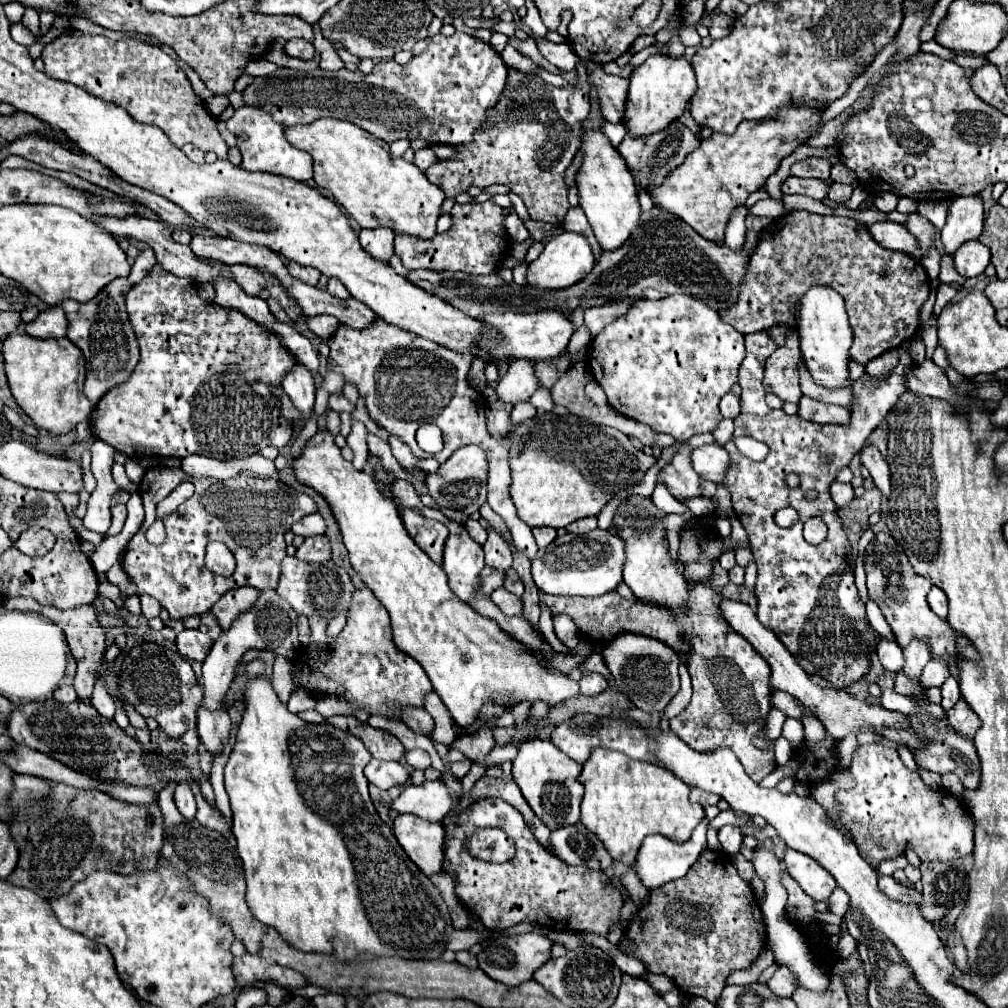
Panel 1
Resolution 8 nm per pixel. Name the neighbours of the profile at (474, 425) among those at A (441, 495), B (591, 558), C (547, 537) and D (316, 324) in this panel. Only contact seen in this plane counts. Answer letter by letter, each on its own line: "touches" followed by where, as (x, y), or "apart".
A: touches (463, 446)
B: touches (536, 555)
C: touches (534, 538)
D: touches (333, 333)

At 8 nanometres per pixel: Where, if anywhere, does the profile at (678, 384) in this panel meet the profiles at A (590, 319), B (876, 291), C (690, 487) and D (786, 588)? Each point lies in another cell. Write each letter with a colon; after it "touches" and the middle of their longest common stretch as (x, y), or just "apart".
A: touches (614, 320)
B: touches (729, 324)
C: touches (696, 434)
D: touches (742, 360)

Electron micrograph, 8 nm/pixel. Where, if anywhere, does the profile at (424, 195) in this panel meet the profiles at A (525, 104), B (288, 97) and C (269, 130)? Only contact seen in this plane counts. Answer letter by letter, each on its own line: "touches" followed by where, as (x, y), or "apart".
A: touches (434, 184)
B: touches (343, 120)
C: touches (300, 149)

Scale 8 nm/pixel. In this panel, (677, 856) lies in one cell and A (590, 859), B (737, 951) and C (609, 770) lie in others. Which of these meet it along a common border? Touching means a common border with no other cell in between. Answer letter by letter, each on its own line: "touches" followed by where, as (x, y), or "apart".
A: apart
B: touches (684, 874)
C: touches (665, 836)

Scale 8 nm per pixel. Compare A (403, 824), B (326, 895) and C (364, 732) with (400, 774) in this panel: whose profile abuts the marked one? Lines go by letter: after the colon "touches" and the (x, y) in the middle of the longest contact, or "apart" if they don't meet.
A: apart
B: touches (363, 771)
C: touches (385, 759)

